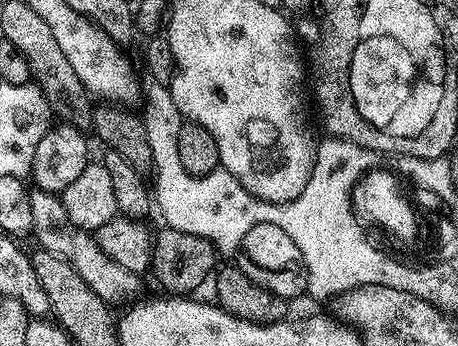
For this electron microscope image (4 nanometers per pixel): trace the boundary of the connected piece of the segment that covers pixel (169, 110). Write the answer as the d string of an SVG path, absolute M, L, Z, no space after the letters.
M149 77L147 81L143 83L142 86L142 98L146 103L148 101L148 114L144 118L144 127L146 128L146 136L150 140L150 152L152 153L152 164L154 167L154 179L156 178L156 186L154 182L154 206L158 211L160 209L160 214L164 217L163 225L169 230L177 230L178 232L190 232L190 236L202 236L206 241L208 241L211 246L216 250L217 255L224 256L224 254L229 254L229 256L235 255L240 248L240 242L246 236L246 232L250 232L250 228L254 228L254 224L262 224L263 222L273 222L278 224L278 228L282 228L282 232L286 232L286 236L290 236L290 240L294 240L294 244L298 244L298 252L302 252L302 260L306 264L308 269L308 288L307 293L309 295L313 294L316 298L328 298L331 299L337 294L343 294L346 290L352 290L355 286L369 286L370 284L378 284L379 286L385 286L386 288L398 288L402 292L414 293L414 288L420 290L420 278L424 276L416 276L416 274L406 274L403 267L396 266L396 263L389 262L388 258L380 258L380 254L376 254L376 250L372 250L372 246L368 246L368 242L364 242L364 237L362 236L362 222L359 217L354 213L352 206L352 190L355 188L356 183L365 173L370 169L370 163L368 163L368 157L370 157L369 151L365 147L359 146L357 142L348 142L344 138L337 138L335 136L325 137L325 142L321 141L316 148L316 159L314 160L314 168L312 169L312 175L310 180L306 184L306 188L302 188L302 192L294 200L289 202L281 202L279 204L275 202L264 202L260 198L255 198L252 193L247 190L247 188L242 185L242 183L235 178L229 170L223 168L218 168L214 172L205 174L203 178L194 176L193 174L188 174L186 168L182 168L182 164L178 160L178 148L176 147L176 132L178 129L178 123L181 121L180 109L174 104L172 95L170 93L169 87L163 82L154 80Z

